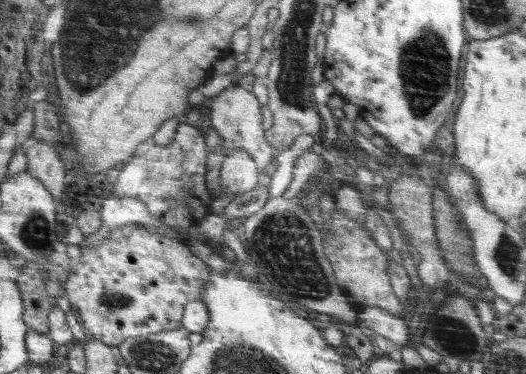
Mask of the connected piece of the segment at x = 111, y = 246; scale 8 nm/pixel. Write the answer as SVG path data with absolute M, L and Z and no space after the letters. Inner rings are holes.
M136 224L115 228L100 245L87 246L88 243L83 242L80 245L81 256L72 262L64 287L72 310L81 313L84 326L88 327L92 337L114 349L131 336L153 335L180 328L185 304L201 298L205 290L204 276L208 278L210 275L209 266L204 268L204 262L196 258L188 246L159 233L152 234L144 226Z

